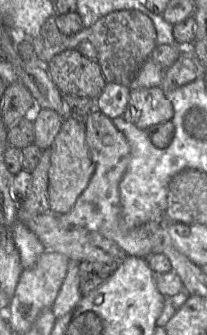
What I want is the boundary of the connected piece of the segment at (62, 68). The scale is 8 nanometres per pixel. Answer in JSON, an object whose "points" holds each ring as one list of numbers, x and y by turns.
{"points":[[76,49,59,53,46,66,63,94,95,100,107,84,98,62,88,59]]}

